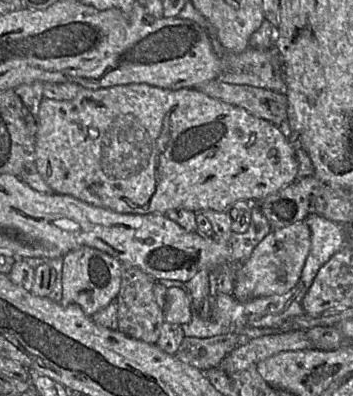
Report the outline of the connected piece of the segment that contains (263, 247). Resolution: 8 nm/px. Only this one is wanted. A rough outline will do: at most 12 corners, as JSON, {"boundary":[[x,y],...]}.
{"boundary":[[304,222],[271,230],[234,270],[238,302],[297,285],[309,254]]}

